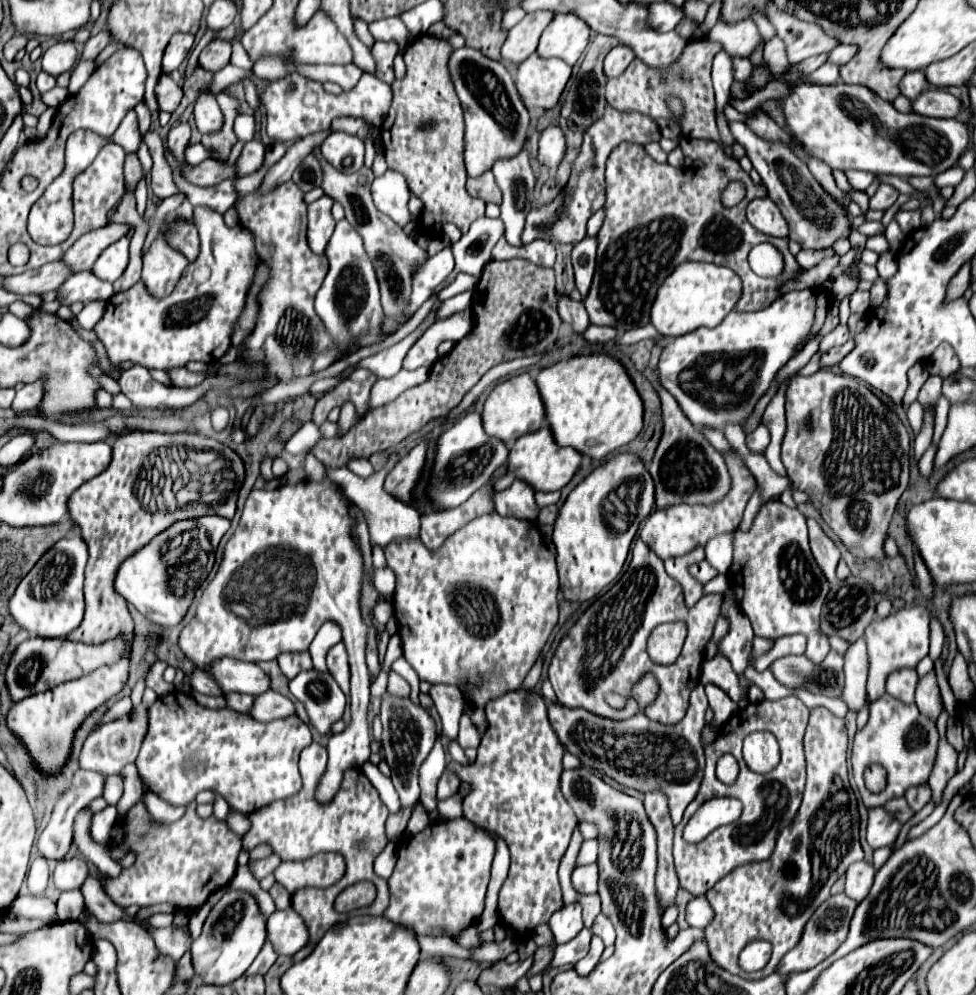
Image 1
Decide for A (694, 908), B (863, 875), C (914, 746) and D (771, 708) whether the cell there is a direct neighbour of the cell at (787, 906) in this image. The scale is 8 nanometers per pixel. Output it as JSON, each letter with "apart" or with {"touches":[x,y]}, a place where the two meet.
{"A":{"touches":[712,909]},"B":{"touches":[851,863]},"C":{"touches":[849,773]},"D":{"touches":[777,835]}}

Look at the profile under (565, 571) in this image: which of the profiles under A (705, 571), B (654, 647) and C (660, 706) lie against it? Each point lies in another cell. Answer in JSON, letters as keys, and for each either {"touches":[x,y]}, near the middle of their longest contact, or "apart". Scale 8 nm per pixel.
{"A":"apart","B":"apart","C":{"touches":[607,587]}}

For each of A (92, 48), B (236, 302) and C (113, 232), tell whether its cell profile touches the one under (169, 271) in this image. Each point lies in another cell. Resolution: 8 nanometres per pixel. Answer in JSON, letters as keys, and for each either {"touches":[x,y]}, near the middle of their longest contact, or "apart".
{"A":"apart","B":{"touches":[169,293]},"C":"apart"}

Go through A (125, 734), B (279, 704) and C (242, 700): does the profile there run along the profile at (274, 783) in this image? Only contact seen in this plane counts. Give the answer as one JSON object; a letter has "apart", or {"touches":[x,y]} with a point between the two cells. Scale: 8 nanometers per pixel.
{"A":{"touches":[144,736]},"B":{"touches":[266,722]},"C":{"touches":[234,710]}}

